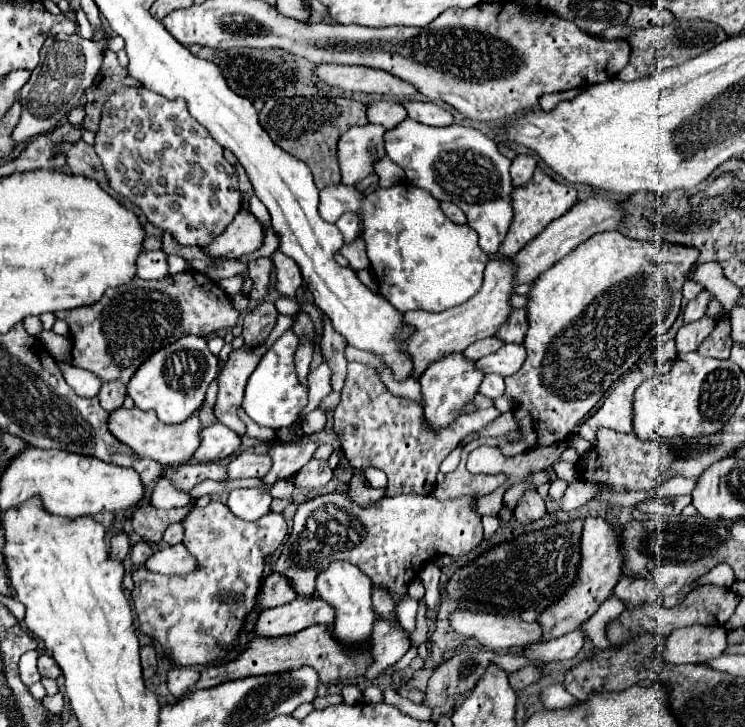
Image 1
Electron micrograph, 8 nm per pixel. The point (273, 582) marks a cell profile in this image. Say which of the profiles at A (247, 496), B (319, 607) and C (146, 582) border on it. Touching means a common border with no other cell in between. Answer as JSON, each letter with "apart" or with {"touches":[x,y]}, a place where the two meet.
{"A":"apart","B":{"touches":[280,605]},"C":{"touches":[257,593]}}

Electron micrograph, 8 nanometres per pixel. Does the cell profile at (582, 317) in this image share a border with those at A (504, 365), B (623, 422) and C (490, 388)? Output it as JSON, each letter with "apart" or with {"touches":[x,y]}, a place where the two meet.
{"A":{"touches":[521,364]},"B":{"touches":[613,383]},"C":{"touches":[505,385]}}

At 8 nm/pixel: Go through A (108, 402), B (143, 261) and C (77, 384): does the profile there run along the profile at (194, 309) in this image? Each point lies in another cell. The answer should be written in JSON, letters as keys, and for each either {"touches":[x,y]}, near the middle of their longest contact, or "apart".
{"A":{"touches":[116,379]},"B":{"touches":[151,279]},"C":{"touches":[88,371]}}

